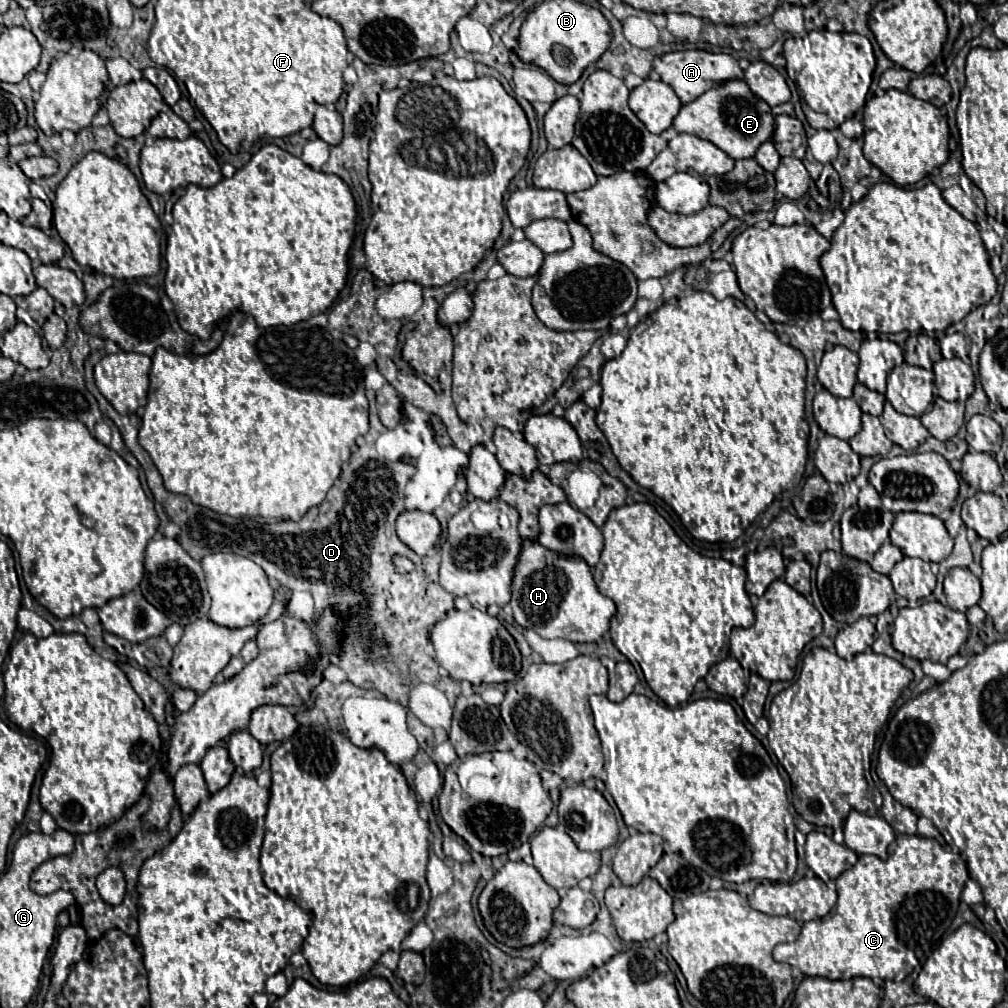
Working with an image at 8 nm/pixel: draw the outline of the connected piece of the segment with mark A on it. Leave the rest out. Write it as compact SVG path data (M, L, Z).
M679 50L679 52L667 52L661 56L655 56L653 70L659 74L659 78L669 84L681 102L691 102L709 88L725 82L725 80L741 80L743 70L739 68L737 58L731 54L713 54L705 50Z

